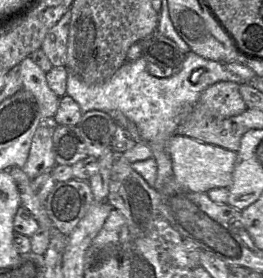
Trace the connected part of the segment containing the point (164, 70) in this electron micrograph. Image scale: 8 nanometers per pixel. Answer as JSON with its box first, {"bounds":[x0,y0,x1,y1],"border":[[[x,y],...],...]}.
{"bounds":[139,29,185,78],"border":[[[156,29],[139,41],[147,71],[155,77],[167,78],[177,74],[185,59],[185,53],[171,39]]]}

